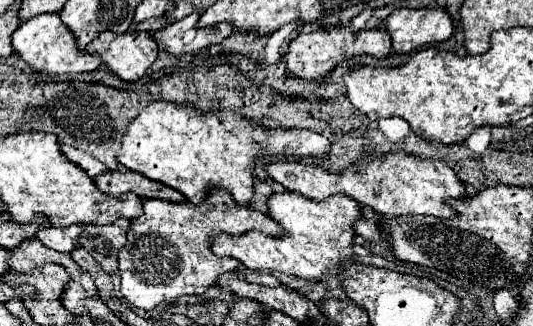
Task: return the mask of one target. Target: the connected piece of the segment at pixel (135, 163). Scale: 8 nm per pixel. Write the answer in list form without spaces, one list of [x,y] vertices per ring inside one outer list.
[[[154,101],[134,121],[130,121],[128,131],[122,137],[118,163],[130,171],[138,171],[148,179],[180,191],[194,205],[204,203],[214,187],[222,187],[234,197],[238,205],[248,207],[254,199],[254,161],[260,157],[326,159],[330,147],[330,141],[316,131],[268,131],[254,127],[248,119],[242,119],[230,109],[202,113],[190,107],[176,107],[166,101]]]

